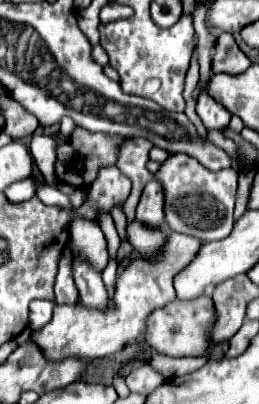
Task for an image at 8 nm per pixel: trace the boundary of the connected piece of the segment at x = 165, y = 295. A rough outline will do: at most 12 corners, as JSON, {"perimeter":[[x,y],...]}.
{"perimeter":[[170,233],[158,259],[118,275],[116,309],[56,305],[32,333],[48,363],[100,359],[144,335],[176,299],[198,239]]}

